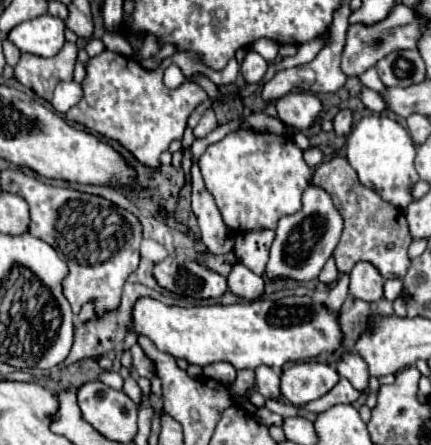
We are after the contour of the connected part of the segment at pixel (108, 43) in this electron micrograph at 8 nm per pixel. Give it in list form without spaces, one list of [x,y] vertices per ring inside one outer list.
[[[105,33],[103,35],[103,43],[105,43],[105,47],[109,49],[109,51],[113,51],[113,53],[119,53],[119,55],[123,55],[123,57],[131,57],[133,55],[133,47],[131,47],[131,43],[123,37],[123,35],[113,35],[113,33]]]

